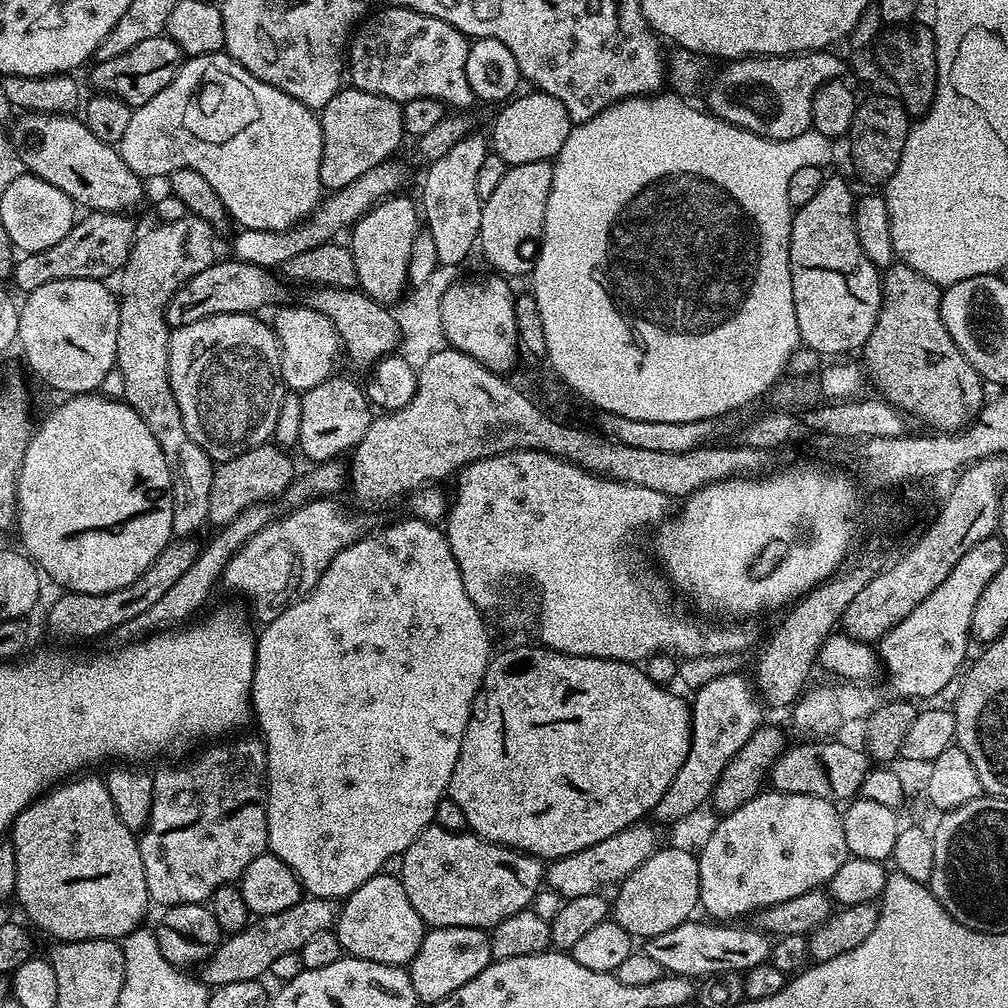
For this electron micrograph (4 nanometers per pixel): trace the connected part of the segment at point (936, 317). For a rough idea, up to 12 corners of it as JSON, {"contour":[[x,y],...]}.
{"contour":[[883,269],[862,349],[877,393],[933,433],[969,427],[986,384],[941,285]]}

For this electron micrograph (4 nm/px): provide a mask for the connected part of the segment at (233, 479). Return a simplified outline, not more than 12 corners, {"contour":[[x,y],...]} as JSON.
{"contour":[[275,442],[217,463],[208,524],[272,502],[296,464]]}

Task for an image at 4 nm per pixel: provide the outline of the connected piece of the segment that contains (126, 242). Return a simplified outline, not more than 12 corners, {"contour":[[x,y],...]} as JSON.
{"contour":[[87,213],[60,242],[12,268],[27,294],[121,271],[136,229],[125,213]]}

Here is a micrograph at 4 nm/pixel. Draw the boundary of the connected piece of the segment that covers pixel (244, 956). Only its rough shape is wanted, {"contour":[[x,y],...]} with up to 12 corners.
{"contour":[[305,895],[221,939],[208,986],[260,980],[333,931],[337,901]]}

